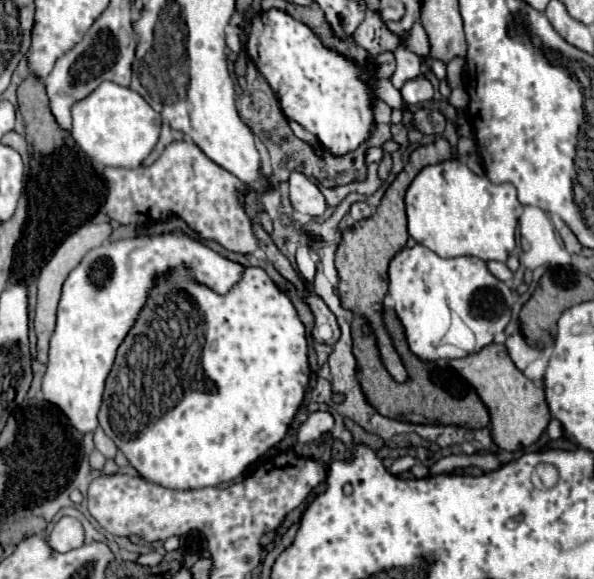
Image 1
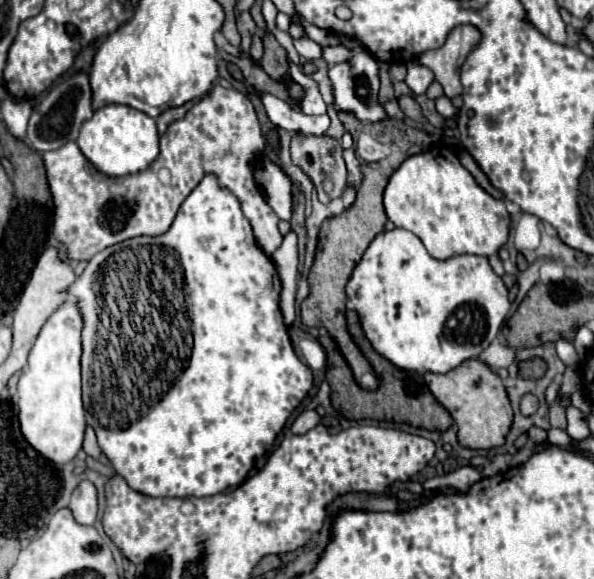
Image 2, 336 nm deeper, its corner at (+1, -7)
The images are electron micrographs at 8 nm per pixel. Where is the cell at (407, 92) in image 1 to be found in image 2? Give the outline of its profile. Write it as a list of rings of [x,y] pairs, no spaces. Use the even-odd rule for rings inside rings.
[[[412,61],[412,63],[406,63],[406,83],[408,83],[408,87],[416,93],[416,95],[422,95],[422,93],[426,93],[426,89],[428,89],[428,85],[434,81],[434,73],[428,69],[428,67],[424,67],[424,65],[420,65],[420,63],[416,63],[416,61]]]

